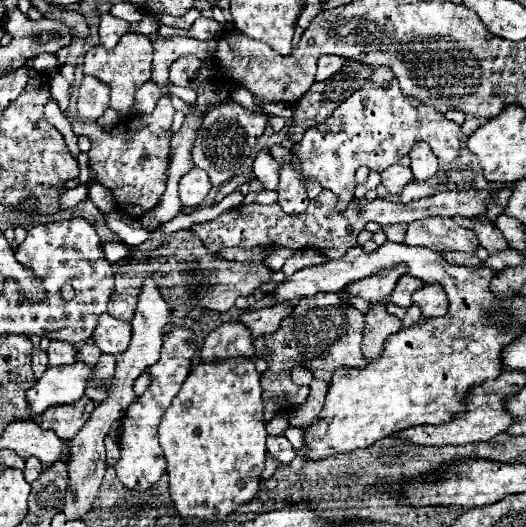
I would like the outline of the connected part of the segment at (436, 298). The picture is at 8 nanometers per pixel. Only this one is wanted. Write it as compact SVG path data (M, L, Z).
M436 283L432 285L424 285L422 289L418 289L412 295L414 303L422 309L424 317L440 317L448 311L448 297L446 291Z

